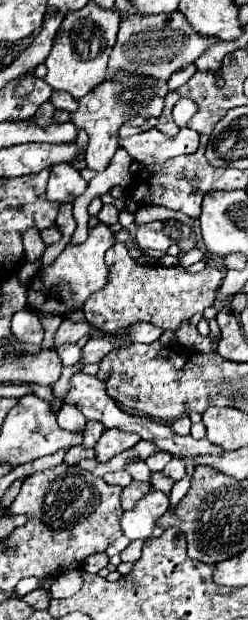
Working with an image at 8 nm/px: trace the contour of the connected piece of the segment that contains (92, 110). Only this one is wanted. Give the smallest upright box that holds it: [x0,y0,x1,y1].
[71,74,167,172]

